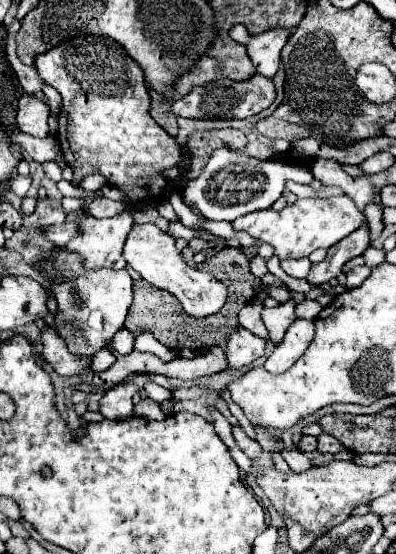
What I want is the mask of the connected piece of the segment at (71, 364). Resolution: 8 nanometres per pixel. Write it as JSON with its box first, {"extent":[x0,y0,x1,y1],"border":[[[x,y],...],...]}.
{"extent":[41,327,91,377],"border":[[[45,327],[41,333],[41,345],[43,345],[43,359],[55,369],[55,373],[63,377],[75,377],[79,371],[89,369],[91,361],[79,361],[79,357],[71,357],[67,351],[67,345],[59,341],[57,333],[51,327]]]}

